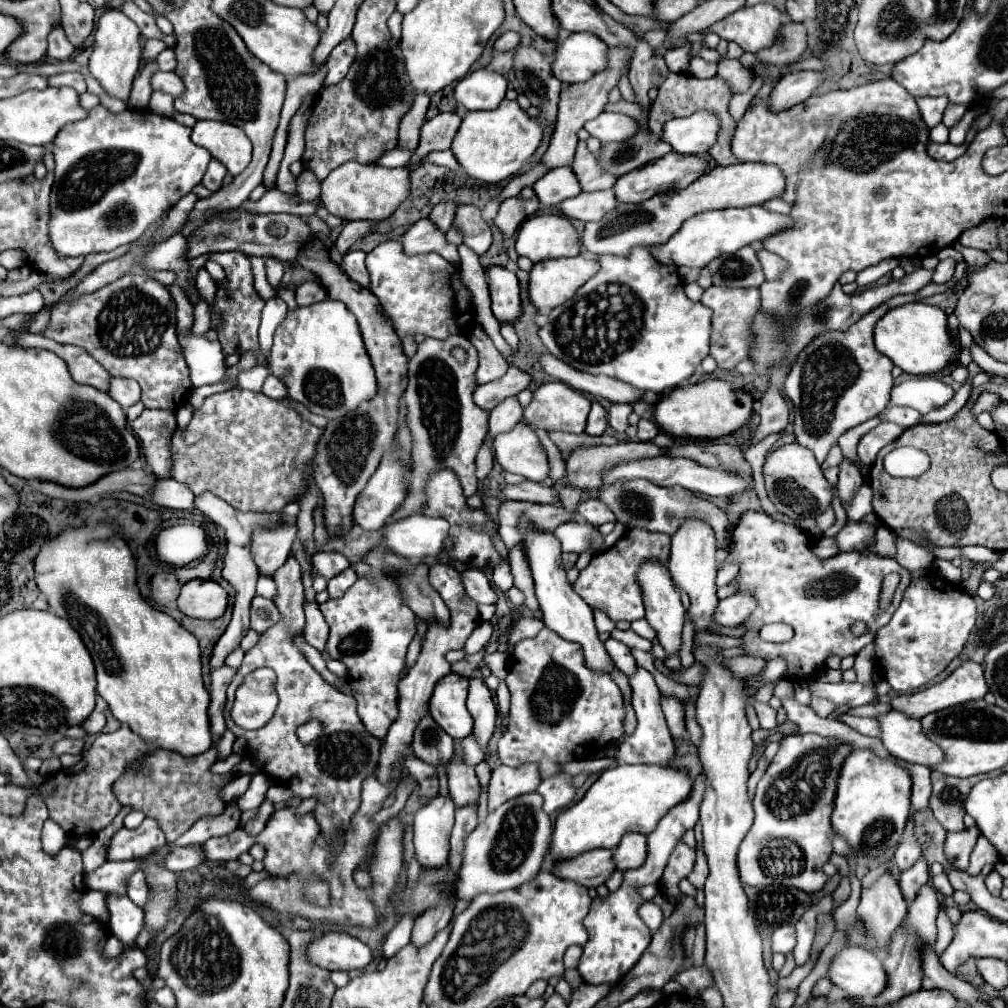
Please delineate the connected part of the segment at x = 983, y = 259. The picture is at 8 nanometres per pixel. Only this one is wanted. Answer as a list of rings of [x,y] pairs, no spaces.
[[[955,243],[955,249],[959,249],[965,257],[965,261],[971,265],[971,267],[983,267],[983,265],[989,265],[993,259],[983,253],[983,251],[977,251],[977,249],[967,249],[967,247],[961,247],[959,243]]]

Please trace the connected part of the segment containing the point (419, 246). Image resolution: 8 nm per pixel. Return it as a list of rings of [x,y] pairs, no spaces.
[[[419,219],[417,223],[413,223],[403,235],[403,249],[409,255],[417,255],[417,253],[439,253],[441,257],[445,257],[449,263],[459,265],[459,253],[457,247],[453,243],[447,241],[445,233],[437,231],[437,227],[433,227],[433,223],[429,219]]]

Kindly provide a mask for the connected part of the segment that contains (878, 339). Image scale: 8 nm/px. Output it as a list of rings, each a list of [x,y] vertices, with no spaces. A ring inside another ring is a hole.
[[[921,301],[905,303],[901,307],[889,309],[875,325],[875,347],[879,353],[889,357],[897,367],[911,375],[929,375],[943,371],[949,363],[953,363],[953,343],[947,333],[947,315],[943,309],[935,305],[927,305]]]

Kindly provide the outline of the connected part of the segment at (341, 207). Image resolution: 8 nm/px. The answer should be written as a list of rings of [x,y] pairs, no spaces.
[[[355,161],[343,163],[321,183],[321,203],[329,213],[345,221],[381,221],[387,219],[401,201],[409,195],[407,167],[385,169],[381,165],[361,165]]]

